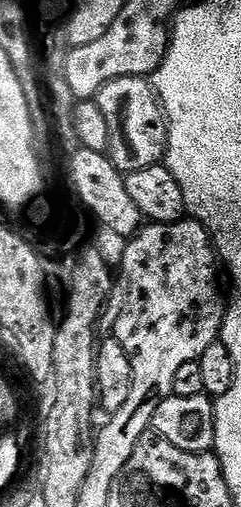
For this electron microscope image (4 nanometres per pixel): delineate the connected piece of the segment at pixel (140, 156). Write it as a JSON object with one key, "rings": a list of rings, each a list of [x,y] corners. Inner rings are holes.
{"rings":[[[143,76],[109,80],[97,91],[95,103],[107,122],[109,161],[123,174],[162,163],[169,137],[169,123],[150,81]]]}

